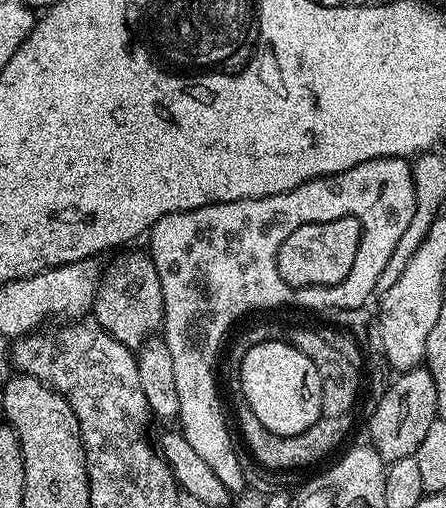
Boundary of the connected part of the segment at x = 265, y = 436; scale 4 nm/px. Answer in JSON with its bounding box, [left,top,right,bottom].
[233,398,348,472]

